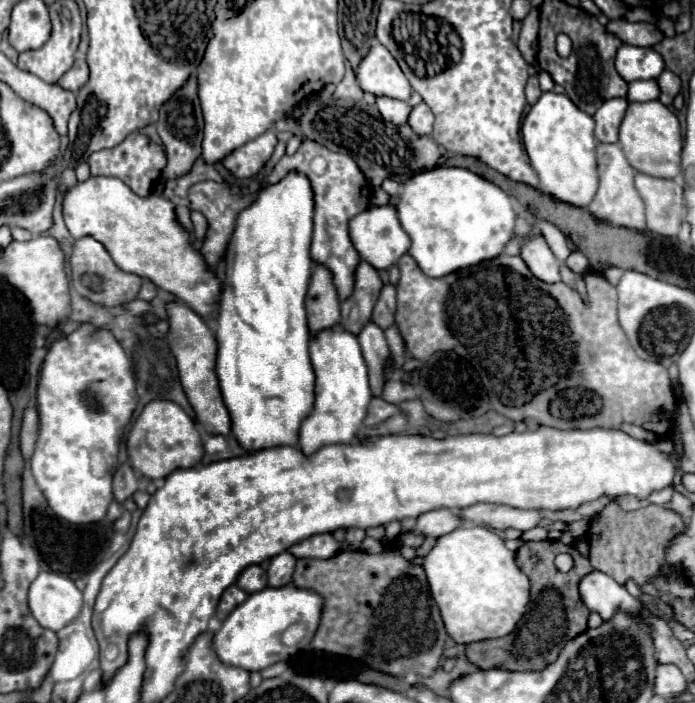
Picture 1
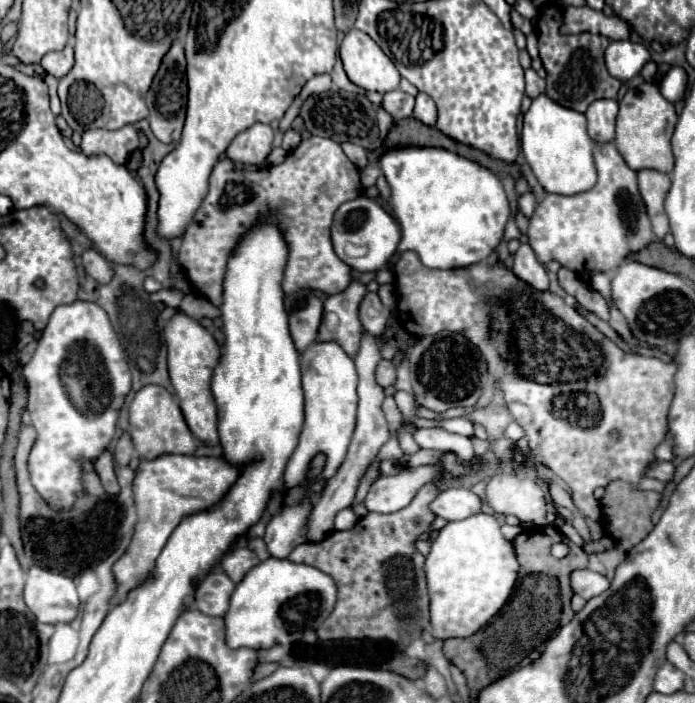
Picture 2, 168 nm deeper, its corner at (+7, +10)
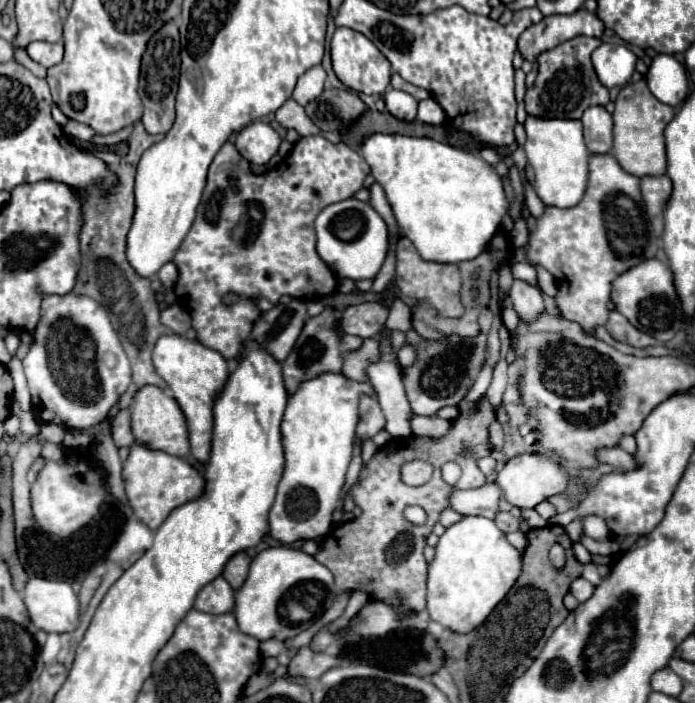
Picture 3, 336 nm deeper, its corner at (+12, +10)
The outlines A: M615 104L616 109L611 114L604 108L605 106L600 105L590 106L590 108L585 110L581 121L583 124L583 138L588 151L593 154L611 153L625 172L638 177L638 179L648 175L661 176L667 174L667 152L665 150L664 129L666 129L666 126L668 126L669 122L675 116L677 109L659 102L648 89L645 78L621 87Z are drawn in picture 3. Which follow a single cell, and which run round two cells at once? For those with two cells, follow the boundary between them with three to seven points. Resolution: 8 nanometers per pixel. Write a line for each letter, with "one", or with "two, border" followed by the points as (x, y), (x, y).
A: two, border (612, 113), (612, 133), (611, 152)

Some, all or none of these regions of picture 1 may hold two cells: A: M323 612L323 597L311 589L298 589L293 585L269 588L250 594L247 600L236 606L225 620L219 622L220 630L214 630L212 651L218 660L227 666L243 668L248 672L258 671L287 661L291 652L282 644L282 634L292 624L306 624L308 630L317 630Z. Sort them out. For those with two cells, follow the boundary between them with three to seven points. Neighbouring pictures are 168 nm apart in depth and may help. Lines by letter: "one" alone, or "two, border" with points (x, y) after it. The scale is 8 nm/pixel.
A: one

